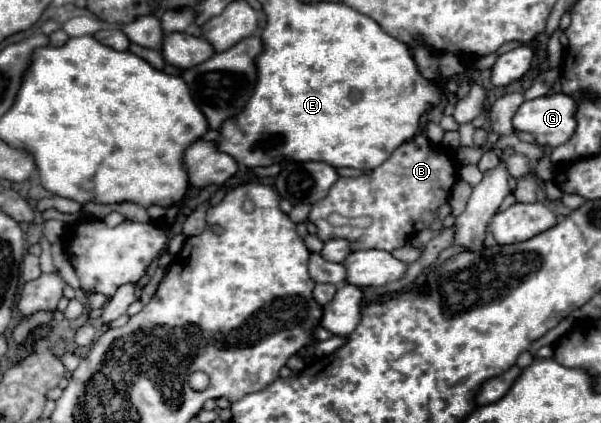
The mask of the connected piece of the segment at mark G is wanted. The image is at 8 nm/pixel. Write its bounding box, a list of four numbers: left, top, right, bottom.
[514,94,576,146]

